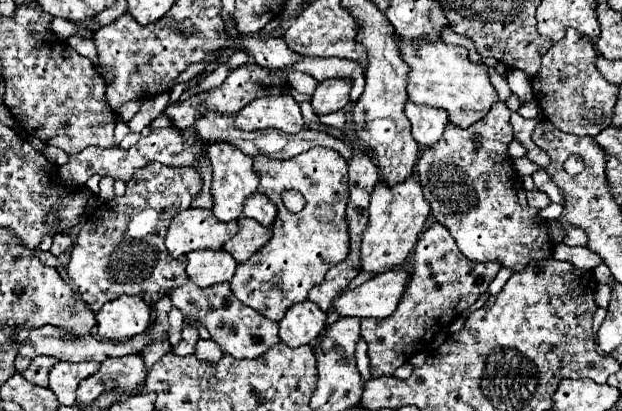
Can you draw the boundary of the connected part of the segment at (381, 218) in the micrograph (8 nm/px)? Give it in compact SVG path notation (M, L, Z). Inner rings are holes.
M414 175L404 179L402 183L388 185L384 181L378 181L378 185L372 191L370 199L370 221L366 227L366 233L362 235L362 269L372 273L384 273L390 271L408 257L408 253L414 249L424 221L430 215L430 203L424 199L420 181Z

